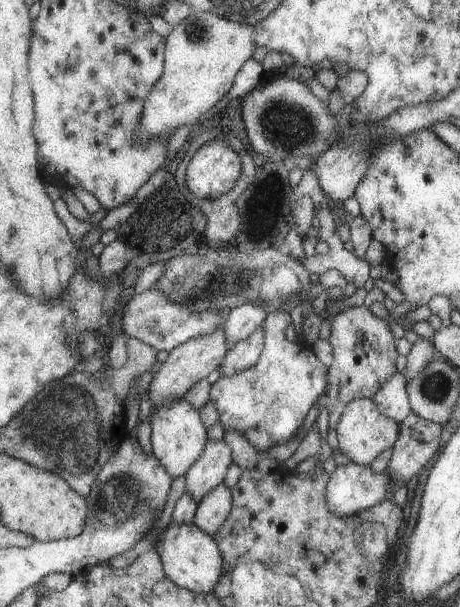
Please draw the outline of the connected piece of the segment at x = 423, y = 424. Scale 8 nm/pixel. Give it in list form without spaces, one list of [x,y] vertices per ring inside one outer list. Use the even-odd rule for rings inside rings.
[[[415,413],[400,422],[400,436],[392,446],[391,458],[386,468],[394,485],[392,493],[397,490],[396,484],[407,485],[437,454],[442,440],[441,432],[442,425],[425,420]]]

